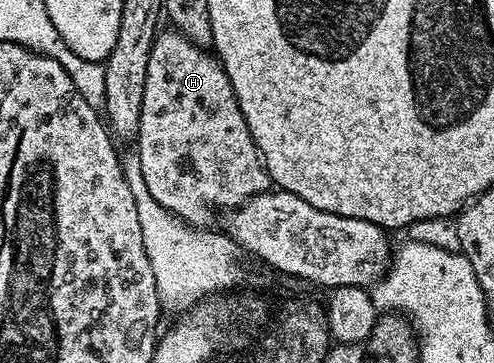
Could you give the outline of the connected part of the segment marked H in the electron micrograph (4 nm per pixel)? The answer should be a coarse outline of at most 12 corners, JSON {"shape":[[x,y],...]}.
{"shape":[[178,32],[150,51],[134,152],[200,227],[269,192],[224,66]]}

